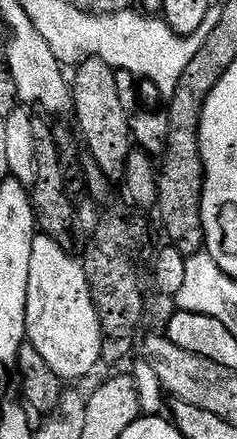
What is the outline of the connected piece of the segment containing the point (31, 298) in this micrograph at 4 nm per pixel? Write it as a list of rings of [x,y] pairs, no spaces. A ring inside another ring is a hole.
[[[37,235],[30,247],[30,287],[26,287],[26,331],[30,344],[54,367],[61,382],[84,377],[104,356],[104,332],[83,264],[54,239]]]

